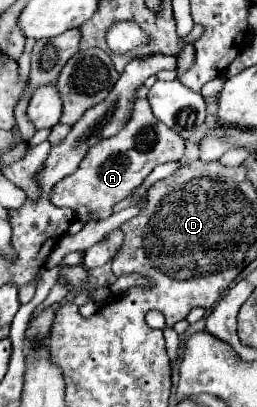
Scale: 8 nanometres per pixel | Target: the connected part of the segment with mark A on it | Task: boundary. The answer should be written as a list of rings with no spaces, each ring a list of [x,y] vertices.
[[[136,99],[132,117],[124,125],[124,129],[118,135],[102,139],[98,145],[94,145],[82,159],[80,167],[54,185],[50,201],[56,207],[72,209],[76,221],[82,223],[106,219],[112,215],[112,207],[128,197],[138,185],[142,185],[142,181],[152,173],[156,165],[180,161],[182,155],[184,139],[180,139],[178,133],[174,133],[154,117],[148,99]]]

